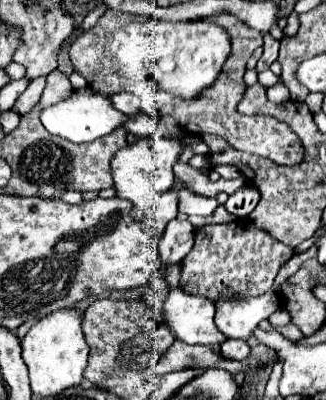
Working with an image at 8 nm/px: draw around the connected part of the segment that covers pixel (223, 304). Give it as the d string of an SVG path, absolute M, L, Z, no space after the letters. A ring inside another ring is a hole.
M268 291L260 297L246 299L218 299L216 301L216 325L234 339L248 339L262 319L268 319L280 305L276 291Z

